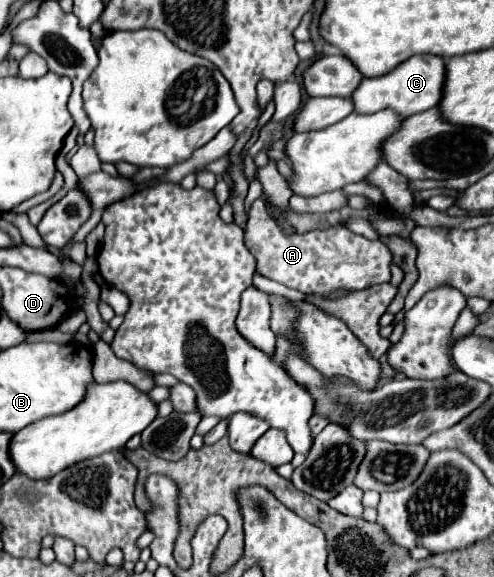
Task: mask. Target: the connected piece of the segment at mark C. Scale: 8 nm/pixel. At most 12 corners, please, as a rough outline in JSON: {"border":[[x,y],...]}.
{"border":[[419,54],[363,78],[355,112],[407,118],[443,96],[445,58]]}

